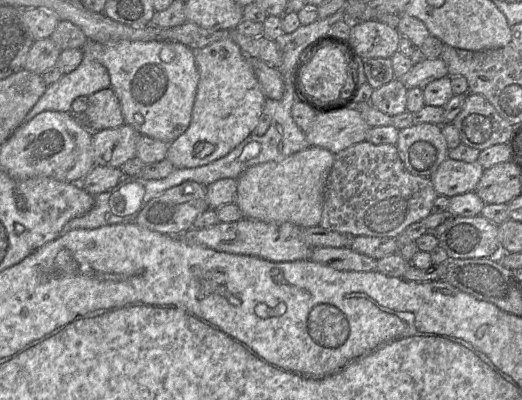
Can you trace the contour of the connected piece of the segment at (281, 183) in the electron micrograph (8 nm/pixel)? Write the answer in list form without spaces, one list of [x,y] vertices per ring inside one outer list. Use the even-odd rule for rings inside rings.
[[[309,146],[281,161],[269,161],[248,168],[237,179],[235,204],[243,218],[269,223],[288,222],[301,228],[319,225],[334,156],[325,148]]]

